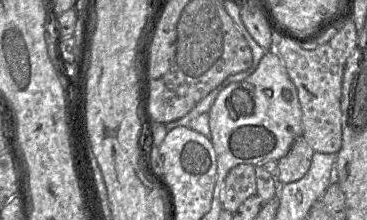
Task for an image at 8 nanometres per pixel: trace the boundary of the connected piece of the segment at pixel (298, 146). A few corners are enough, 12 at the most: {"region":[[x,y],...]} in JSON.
{"region":[[297,137],[280,158],[280,184],[300,180],[308,172],[314,150]]}

